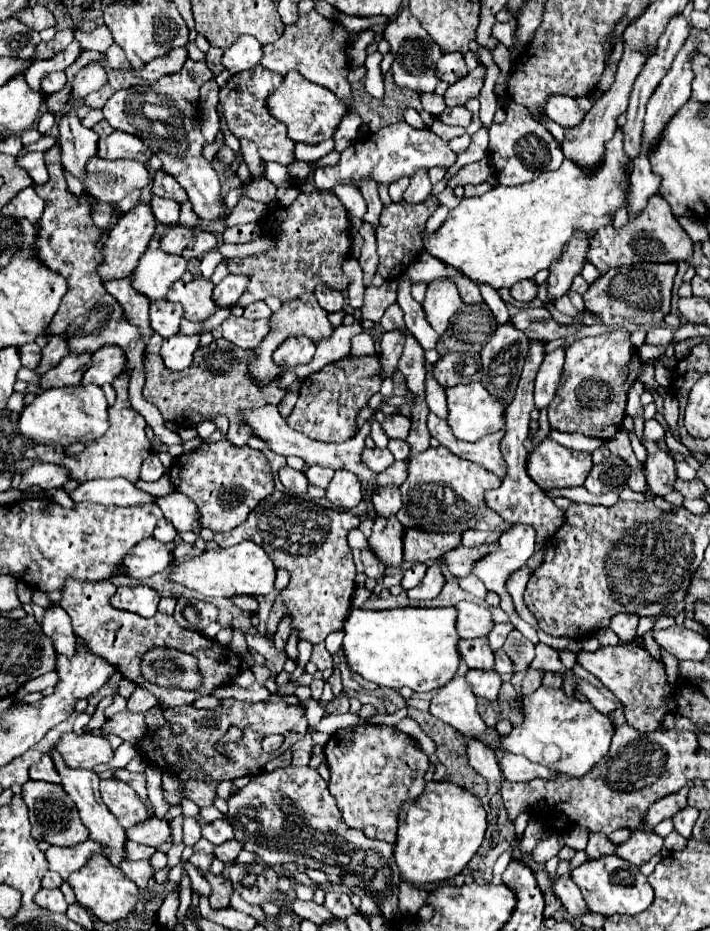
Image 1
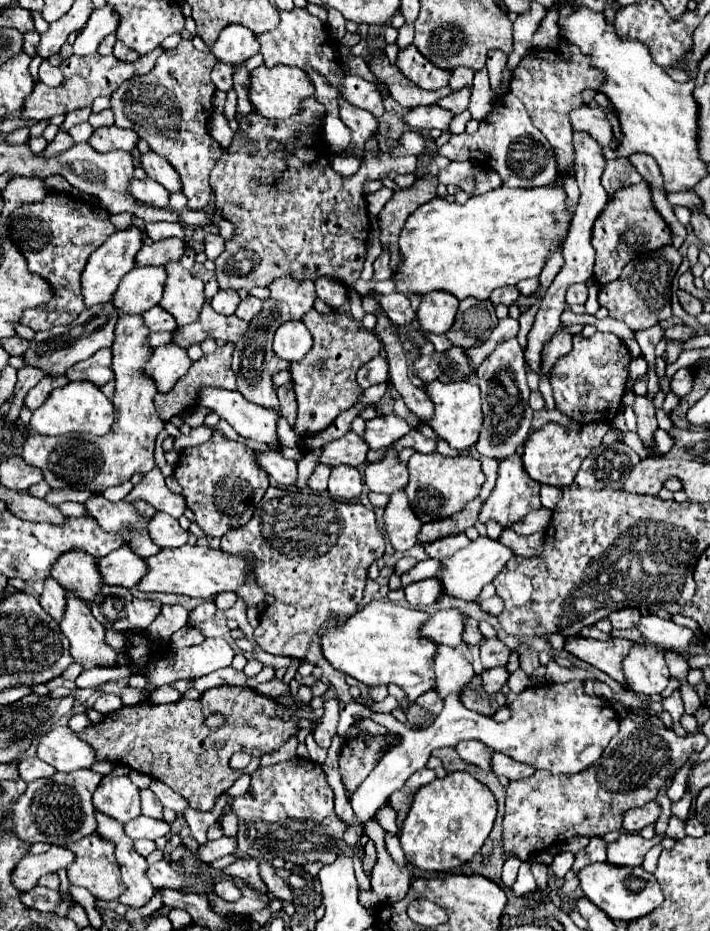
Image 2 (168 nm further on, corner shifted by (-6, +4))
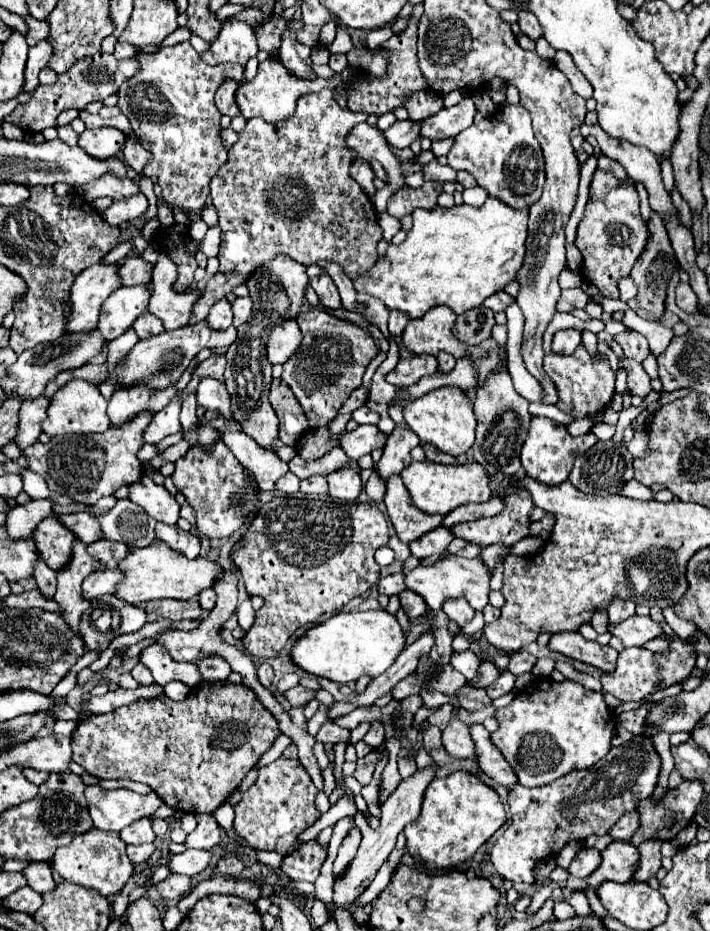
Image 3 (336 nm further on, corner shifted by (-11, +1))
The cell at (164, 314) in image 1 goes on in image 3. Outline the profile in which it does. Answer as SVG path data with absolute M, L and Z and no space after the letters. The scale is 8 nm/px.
M151 312L141 314L141 316L135 320L133 330L137 332L139 338L151 338L151 336L155 336L155 334L159 334L159 332L165 332L161 320L159 320L157 316L151 316Z

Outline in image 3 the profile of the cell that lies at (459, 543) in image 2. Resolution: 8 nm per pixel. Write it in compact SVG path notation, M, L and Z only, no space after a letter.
M435 528L427 532L425 536L421 536L419 540L411 542L411 554L417 558L441 556L447 552L447 546L451 544L451 540L455 540L455 536L451 536L451 530Z

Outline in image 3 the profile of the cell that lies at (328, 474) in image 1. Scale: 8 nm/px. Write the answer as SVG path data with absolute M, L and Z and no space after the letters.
M309 476L301 482L301 492L307 496L325 496L327 494L327 478L325 476Z

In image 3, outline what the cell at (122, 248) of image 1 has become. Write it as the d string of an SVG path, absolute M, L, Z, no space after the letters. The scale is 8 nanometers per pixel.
M93 264L85 268L71 286L71 316L67 332L89 332L99 322L99 308L121 286L119 264Z

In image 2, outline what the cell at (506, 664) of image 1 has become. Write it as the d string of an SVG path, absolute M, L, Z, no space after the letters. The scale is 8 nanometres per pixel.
M484 639L484 643L480 643L480 659L484 669L506 665L508 655L510 655L510 649L498 639Z

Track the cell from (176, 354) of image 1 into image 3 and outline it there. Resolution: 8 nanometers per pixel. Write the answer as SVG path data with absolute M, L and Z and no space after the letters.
M141 384L135 388L117 388L109 400L109 408L107 408L109 420L111 424L117 426L131 420L135 414L147 408L159 412L175 398L175 392L177 392L177 384L173 384L173 388L165 388L163 392L151 392L151 388L143 388Z

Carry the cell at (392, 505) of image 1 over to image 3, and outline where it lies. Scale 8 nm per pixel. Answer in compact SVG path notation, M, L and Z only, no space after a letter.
M395 428L387 440L381 460L377 462L377 474L385 480L387 476L401 474L401 470L411 464L409 450L419 444L419 436L415 436L407 428Z

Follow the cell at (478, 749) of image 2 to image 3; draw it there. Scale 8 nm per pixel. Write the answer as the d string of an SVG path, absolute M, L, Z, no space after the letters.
M457 710L453 712L447 728L443 730L443 746L455 758L475 760L475 744L469 736L467 726L457 718Z

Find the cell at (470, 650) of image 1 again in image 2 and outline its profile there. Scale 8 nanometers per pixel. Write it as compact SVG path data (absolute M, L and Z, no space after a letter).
M468 617L464 621L464 633L462 633L462 637L464 637L464 643L468 643L468 645L480 645L482 633L478 631L478 621L474 621L474 619Z

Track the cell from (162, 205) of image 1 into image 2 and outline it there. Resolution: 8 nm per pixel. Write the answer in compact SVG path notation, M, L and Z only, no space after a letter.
M146 177L146 179L130 179L130 185L128 185L128 193L140 201L140 203L146 203L146 205L152 205L152 207L168 207L168 197L170 193L166 189L162 189L162 185L158 185L154 179Z

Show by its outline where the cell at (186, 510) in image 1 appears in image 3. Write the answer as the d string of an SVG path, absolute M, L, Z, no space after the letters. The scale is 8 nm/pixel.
M143 476L137 484L131 484L129 498L157 522L177 524L179 520L179 504L175 498L165 490L165 486L155 484L149 476Z

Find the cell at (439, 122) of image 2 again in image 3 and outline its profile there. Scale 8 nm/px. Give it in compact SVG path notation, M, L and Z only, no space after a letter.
M397 120L389 130L385 130L385 138L395 148L407 148L413 140L419 140L419 126L421 120Z

